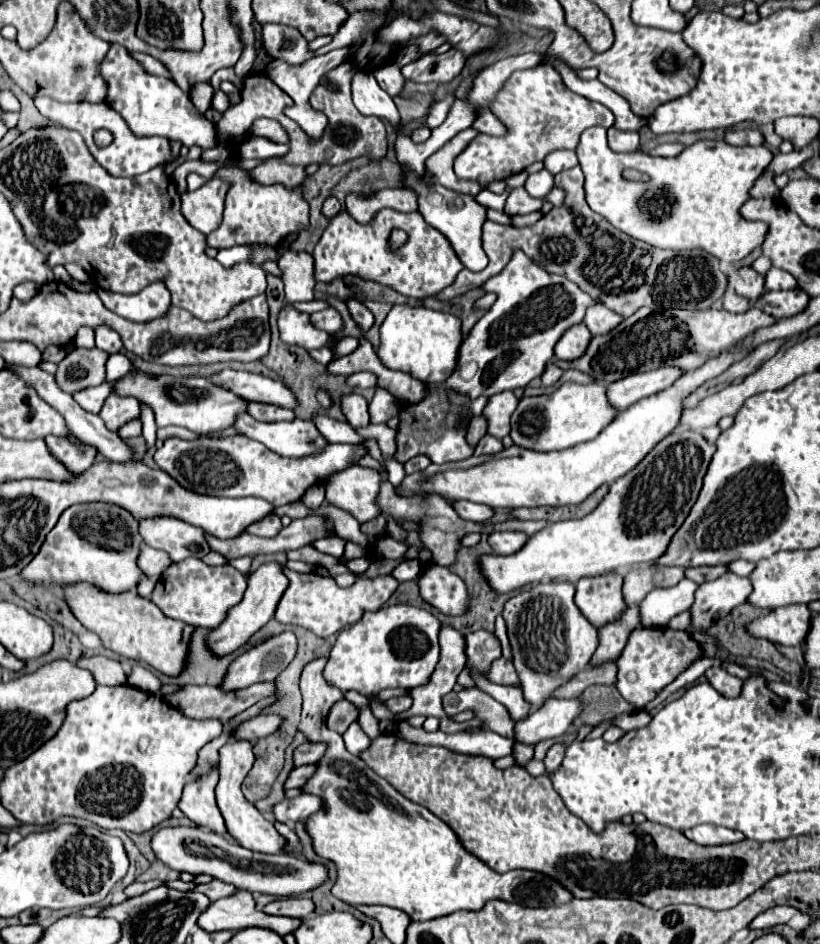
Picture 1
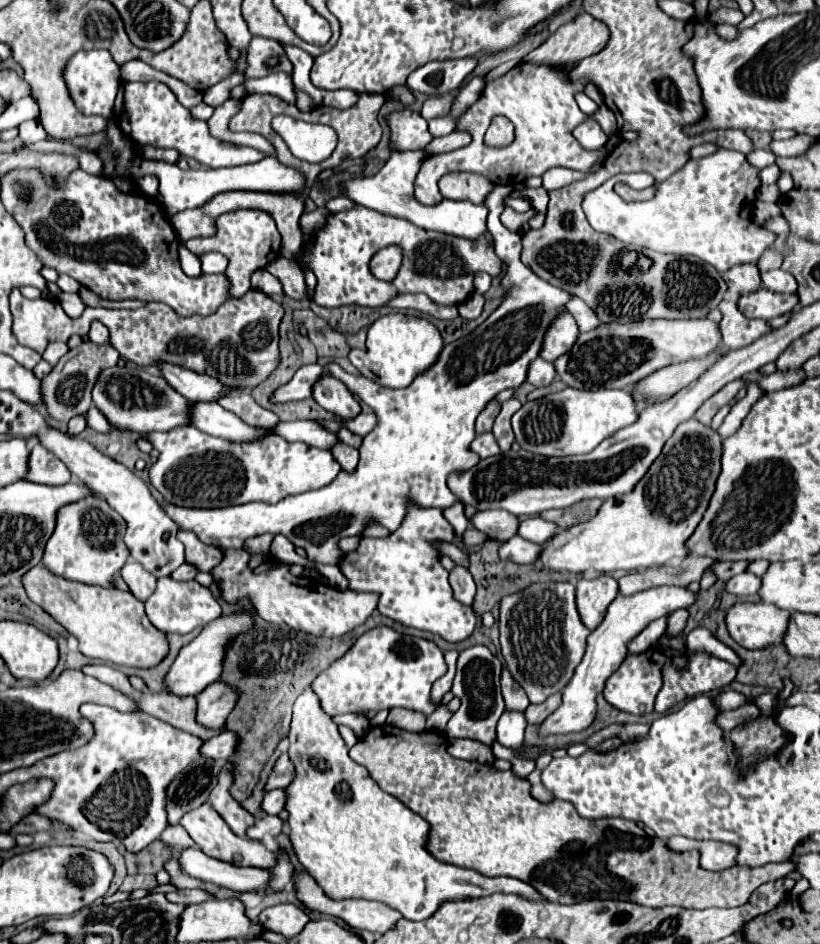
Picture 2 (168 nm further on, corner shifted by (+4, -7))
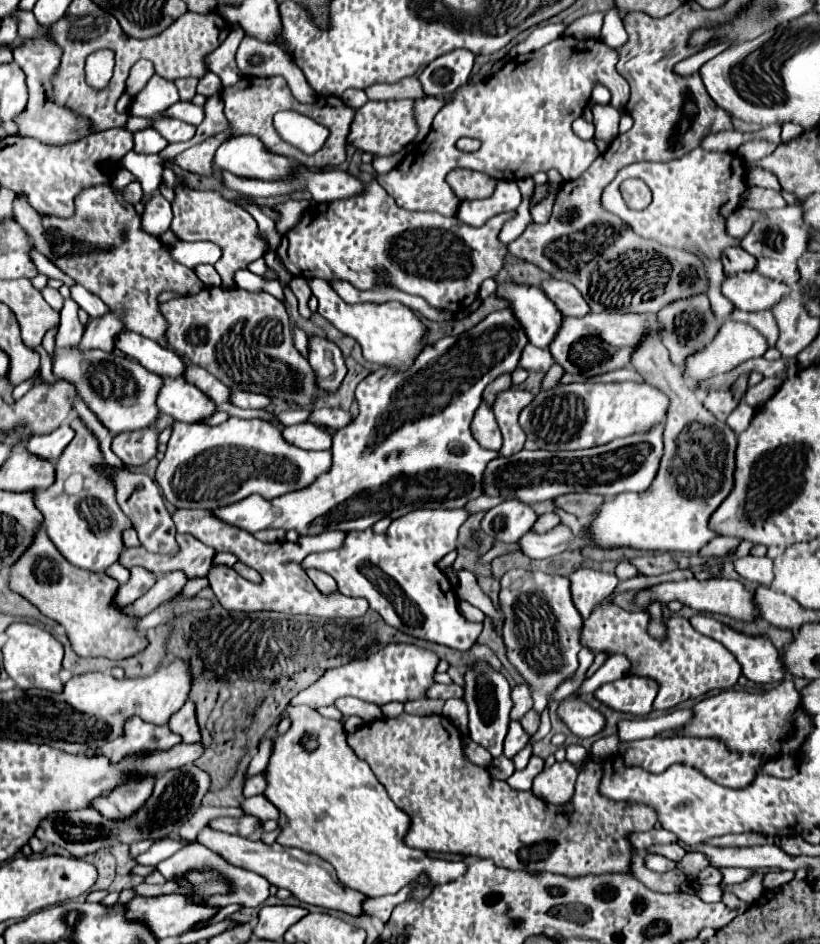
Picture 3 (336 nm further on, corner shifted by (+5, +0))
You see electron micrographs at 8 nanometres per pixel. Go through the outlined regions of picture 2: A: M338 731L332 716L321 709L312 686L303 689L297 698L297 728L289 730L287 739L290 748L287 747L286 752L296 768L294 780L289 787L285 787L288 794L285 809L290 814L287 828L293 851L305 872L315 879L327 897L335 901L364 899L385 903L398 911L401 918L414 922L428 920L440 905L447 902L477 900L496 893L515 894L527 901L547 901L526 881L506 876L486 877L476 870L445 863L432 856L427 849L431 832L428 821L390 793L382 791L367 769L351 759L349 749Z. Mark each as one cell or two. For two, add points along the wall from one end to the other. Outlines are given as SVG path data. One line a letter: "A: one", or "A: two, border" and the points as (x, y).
A: one

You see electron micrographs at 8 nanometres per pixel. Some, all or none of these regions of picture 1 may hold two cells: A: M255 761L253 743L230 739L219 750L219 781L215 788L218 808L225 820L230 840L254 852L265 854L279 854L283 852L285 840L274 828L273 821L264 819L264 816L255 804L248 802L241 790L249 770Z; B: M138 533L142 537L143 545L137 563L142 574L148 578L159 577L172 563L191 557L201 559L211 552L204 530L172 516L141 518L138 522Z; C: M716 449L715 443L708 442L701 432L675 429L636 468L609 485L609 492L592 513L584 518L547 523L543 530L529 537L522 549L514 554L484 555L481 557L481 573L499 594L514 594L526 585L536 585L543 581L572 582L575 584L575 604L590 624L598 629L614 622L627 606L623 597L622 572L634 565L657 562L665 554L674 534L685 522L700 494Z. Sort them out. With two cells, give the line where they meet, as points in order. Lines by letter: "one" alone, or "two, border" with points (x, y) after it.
A: one
B: two, border (143, 545), (161, 549), (173, 562)
C: two, border (621, 572), (613, 570), (599, 575), (584, 576), (576, 584)

